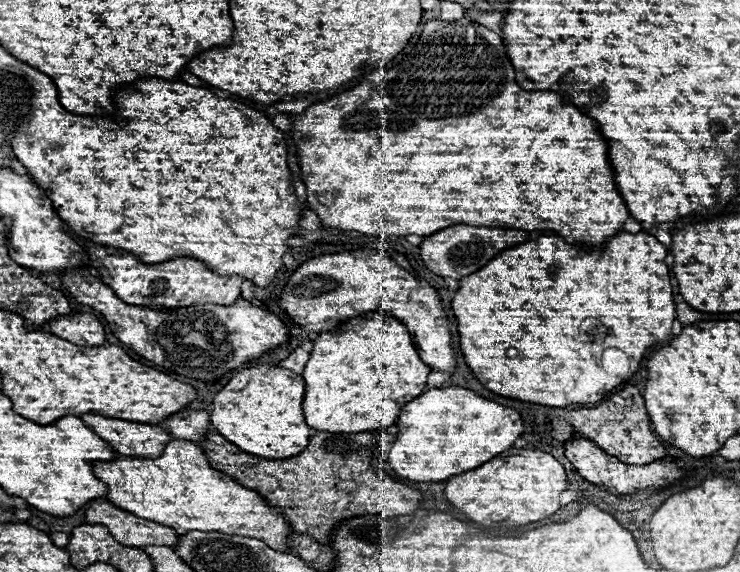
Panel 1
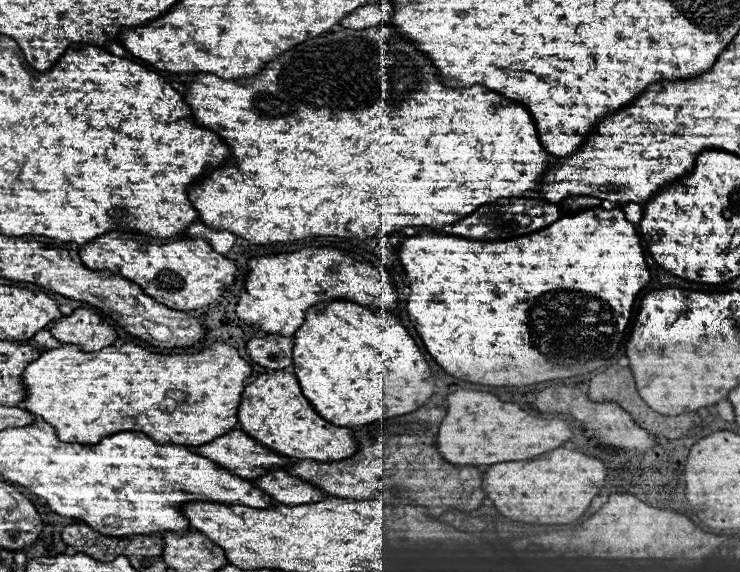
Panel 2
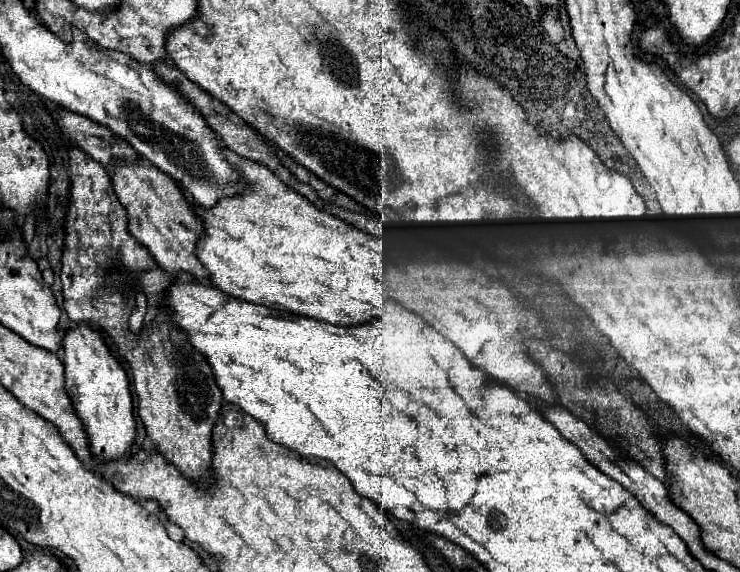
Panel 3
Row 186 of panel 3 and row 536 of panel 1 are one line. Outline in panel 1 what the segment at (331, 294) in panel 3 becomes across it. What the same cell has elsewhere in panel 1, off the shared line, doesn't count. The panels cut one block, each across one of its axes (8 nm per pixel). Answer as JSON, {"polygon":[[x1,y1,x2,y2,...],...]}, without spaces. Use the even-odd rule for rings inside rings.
{"polygon":[[172,440,172,442,168,442,164,454,154,460,122,458,122,460,112,460,112,462,98,462,98,464,94,464,94,474,98,480,102,480,108,486,110,504,114,504,122,510,128,510,140,518,170,526,180,536,184,536,192,530,202,530,202,532,216,530,222,534,238,534,238,536,262,540,276,552,290,552,290,536,294,534,294,530,286,522,282,510,276,506,270,506,258,492,240,486,232,476,214,470,208,464,208,458,206,458,202,446,198,446,196,442]]}

